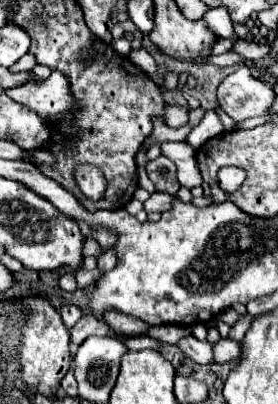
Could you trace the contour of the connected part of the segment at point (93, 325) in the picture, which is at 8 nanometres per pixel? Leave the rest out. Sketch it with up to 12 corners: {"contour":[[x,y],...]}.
{"contour":[[82,316],[70,330],[72,352],[88,336],[106,336],[110,326],[100,318]]}

